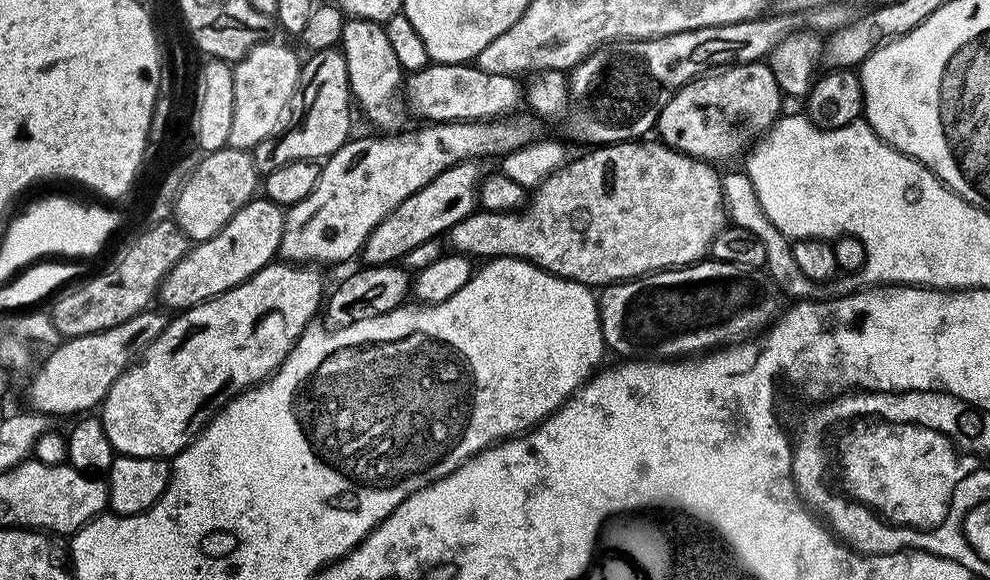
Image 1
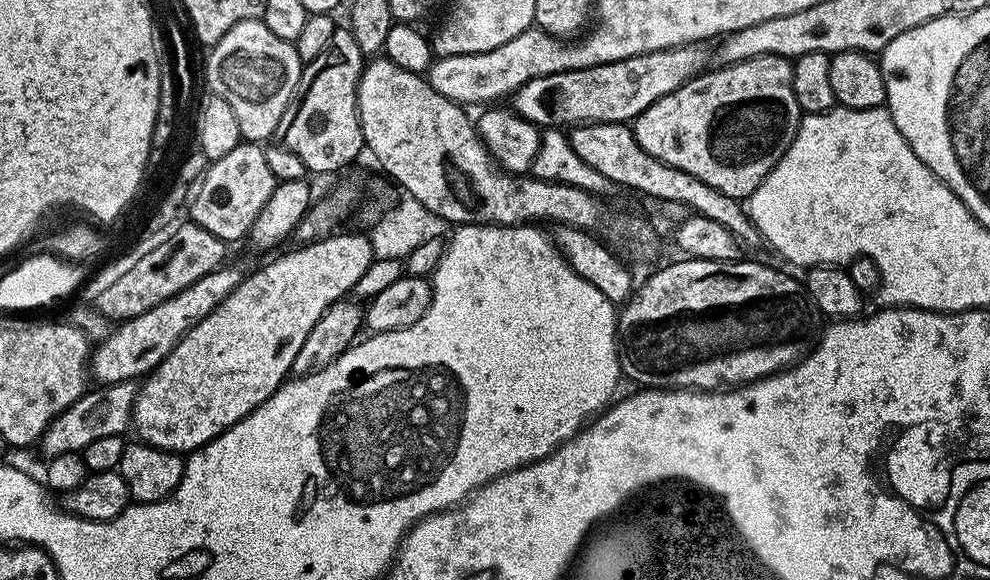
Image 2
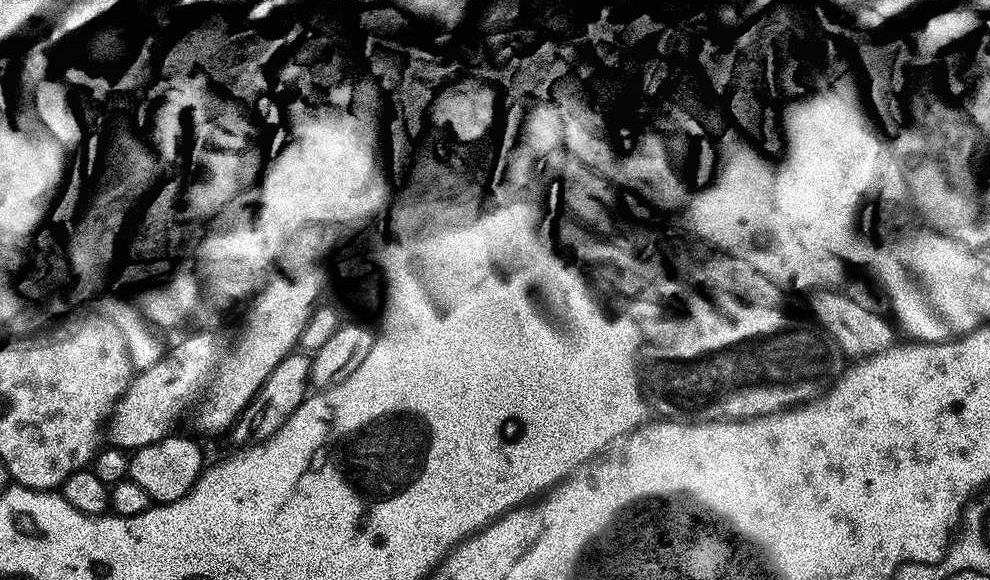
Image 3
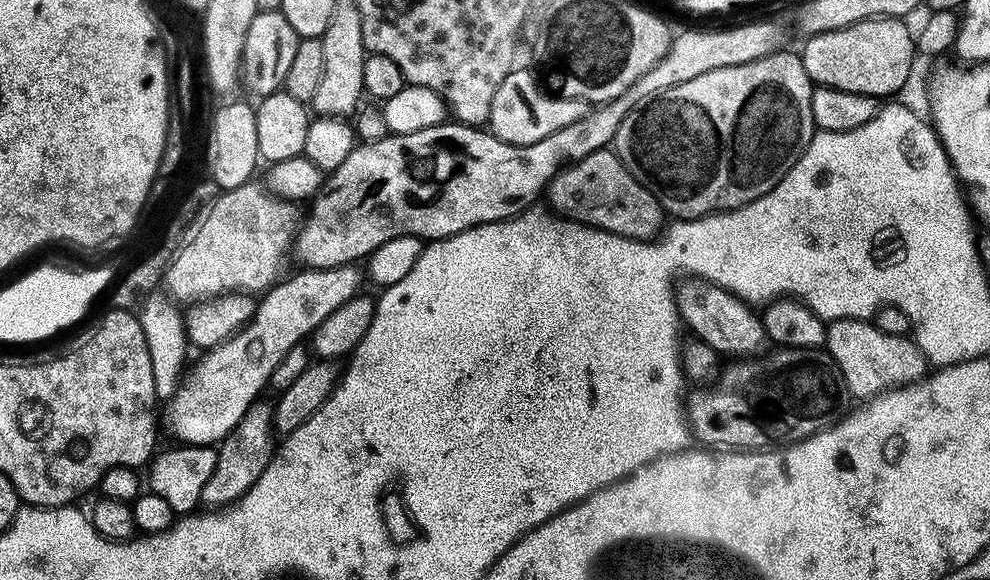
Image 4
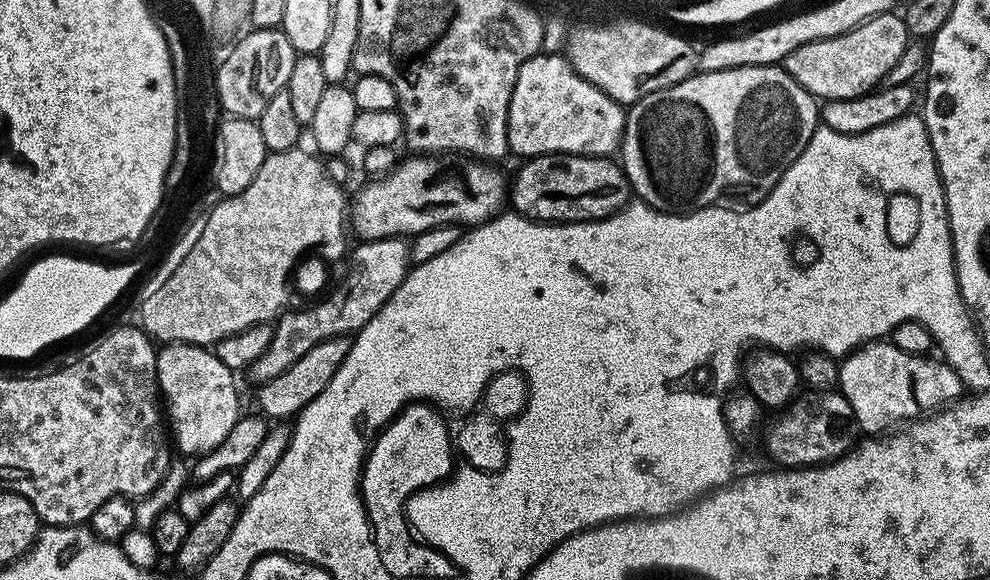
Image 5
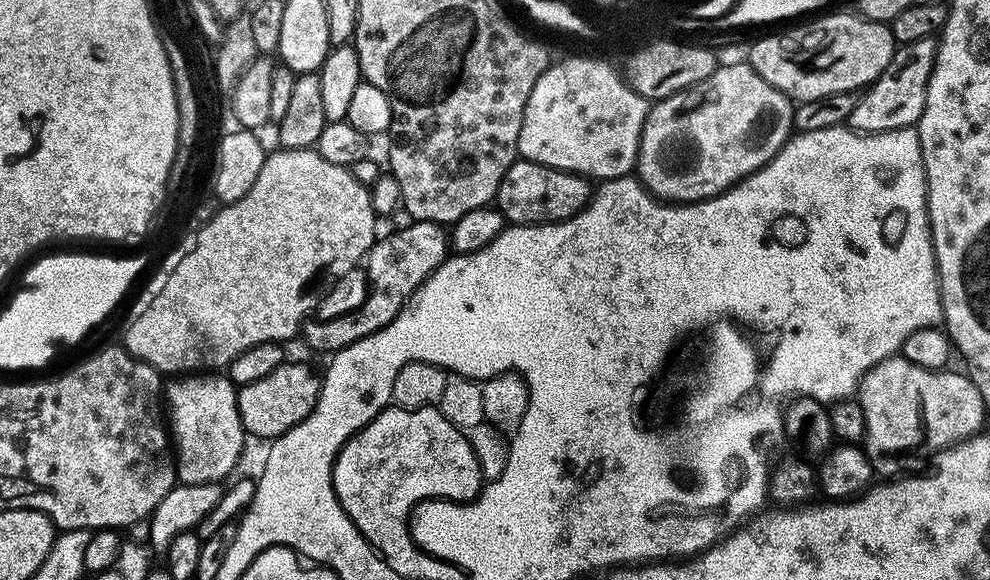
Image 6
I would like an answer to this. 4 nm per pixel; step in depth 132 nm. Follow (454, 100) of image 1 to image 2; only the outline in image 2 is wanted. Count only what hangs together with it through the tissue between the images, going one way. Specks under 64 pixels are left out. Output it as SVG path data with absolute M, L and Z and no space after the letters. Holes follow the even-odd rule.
M700 46L663 48L609 64L539 76L512 93L510 108L544 130L563 129L564 124L632 122L651 104L678 90L701 71L700 63L704 60L702 49Z

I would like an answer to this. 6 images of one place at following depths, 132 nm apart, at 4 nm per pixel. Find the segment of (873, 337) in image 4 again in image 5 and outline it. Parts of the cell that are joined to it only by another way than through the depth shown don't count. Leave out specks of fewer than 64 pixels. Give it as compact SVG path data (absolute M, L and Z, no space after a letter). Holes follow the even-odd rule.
M883 339L855 348L839 361L838 388L846 402L850 402L850 410L854 410L861 433L887 433L961 399L962 385L958 374L943 359L931 360L930 357L928 354L908 353Z

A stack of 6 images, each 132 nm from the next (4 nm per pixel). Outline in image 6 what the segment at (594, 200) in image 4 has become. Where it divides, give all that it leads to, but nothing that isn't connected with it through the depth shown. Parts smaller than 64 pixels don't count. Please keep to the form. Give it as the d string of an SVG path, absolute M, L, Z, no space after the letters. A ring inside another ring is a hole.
M517 158L506 170L494 204L503 212L505 221L512 226L558 224L588 207L594 195L591 186L593 187L587 176L578 176L575 172L563 172L545 164L536 164L533 160Z

